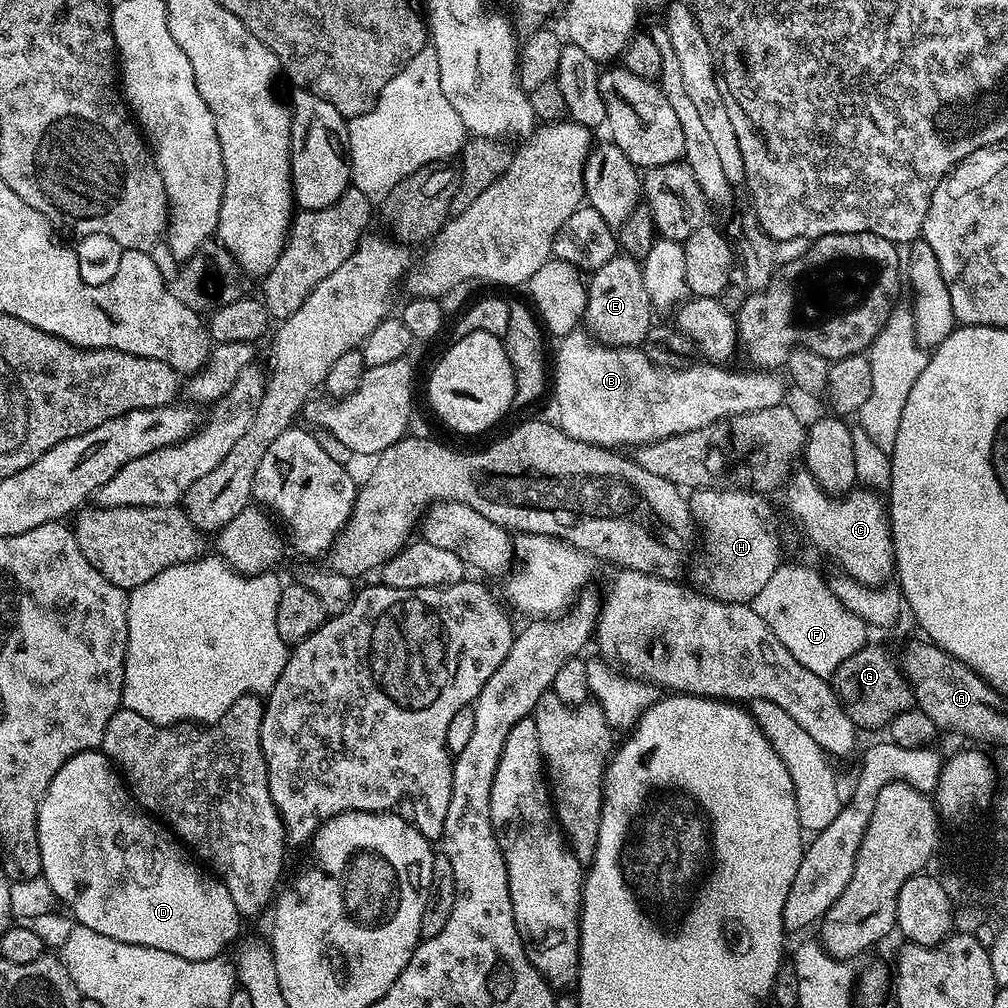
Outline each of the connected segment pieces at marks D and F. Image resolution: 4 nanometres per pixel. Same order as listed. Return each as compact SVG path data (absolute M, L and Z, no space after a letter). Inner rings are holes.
M103 751L80 752L69 758L62 766L62 770L58 770L58 774L54 774L46 794L40 799L36 829L38 830L38 846L42 854L40 870L43 878L46 882L50 882L57 901L65 904L76 915L75 923L90 926L90 930L98 930L98 934L106 934L106 938L114 938L118 942L137 944L154 950L166 950L166 954L178 954L178 958L187 960L209 960L221 955L225 951L223 948L239 934L242 917L234 906L234 898L230 898L230 890L226 890L224 881L213 875L211 871L203 872L199 868L201 865L186 851L185 845L157 817L145 812L132 799L128 785L124 783L119 771Z
M781 563L770 582L750 601L750 606L762 622L772 625L778 642L790 650L797 662L825 678L838 670L841 660L850 658L869 643L869 625L838 600L827 579L800 564Z

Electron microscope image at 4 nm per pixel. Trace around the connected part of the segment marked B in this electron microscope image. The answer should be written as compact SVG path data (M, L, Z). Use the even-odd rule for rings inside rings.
M577 330L571 332L569 336L563 337L559 341L560 349L556 352L556 364L554 360L554 388L556 384L556 412L560 415L558 419L558 427L566 433L570 438L581 440L587 444L599 444L602 448L619 449L619 444L632 444L631 446L639 446L649 444L655 440L661 440L667 436L677 436L678 434L686 434L690 430L698 430L702 426L710 426L715 424L717 420L726 420L729 416L737 416L738 414L750 414L754 410L766 410L766 406L778 406L785 403L784 396L790 389L790 384L783 375L779 376L776 370L750 370L752 372L731 372L728 366L721 366L716 362L696 362L689 363L686 368L663 368L658 366L648 357L647 351L641 350L636 346L613 346L605 344L596 339L591 332L587 330Z

